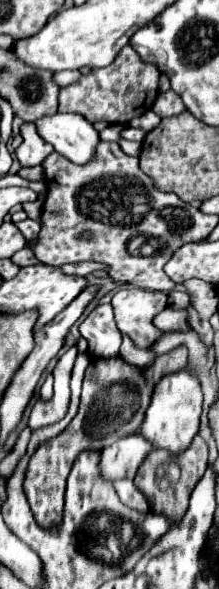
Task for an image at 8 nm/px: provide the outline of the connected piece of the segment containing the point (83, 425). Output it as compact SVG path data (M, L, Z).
M176 347L174 351L160 355L154 363L152 369L148 371L138 371L136 367L124 363L120 357L114 359L92 359L84 383L82 383L82 399L80 399L80 409L72 423L66 427L58 439L50 439L42 443L34 455L30 457L26 477L24 477L24 493L28 499L28 505L42 527L52 527L62 521L62 509L64 509L64 489L66 489L66 479L70 473L70 467L74 459L82 451L90 449L104 449L110 443L116 443L118 439L132 435L140 429L144 413L150 405L150 397L154 391L154 385L158 379L170 373L178 373L180 369L186 367L188 359L188 349L186 347Z

